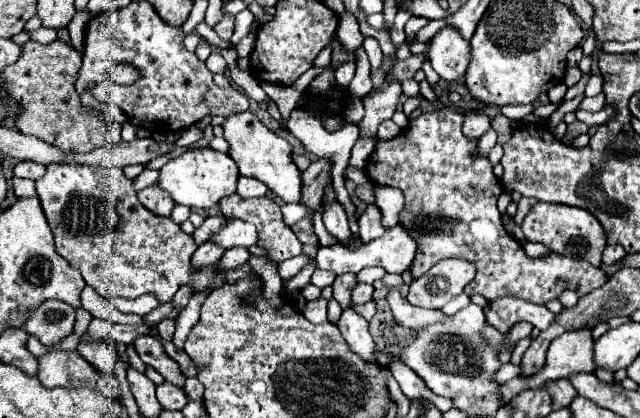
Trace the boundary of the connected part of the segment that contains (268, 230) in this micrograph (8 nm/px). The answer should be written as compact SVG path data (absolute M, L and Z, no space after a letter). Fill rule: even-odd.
M238 193L226 197L220 201L220 211L222 215L230 217L230 219L242 219L242 221L248 221L248 223L254 223L256 229L258 229L258 245L264 247L268 251L268 257L274 259L274 261L286 261L290 257L296 257L300 255L302 251L302 245L298 243L298 237L292 233L292 229L282 221L282 215L280 215L280 205L270 199L270 197L256 197L256 199L242 199Z

